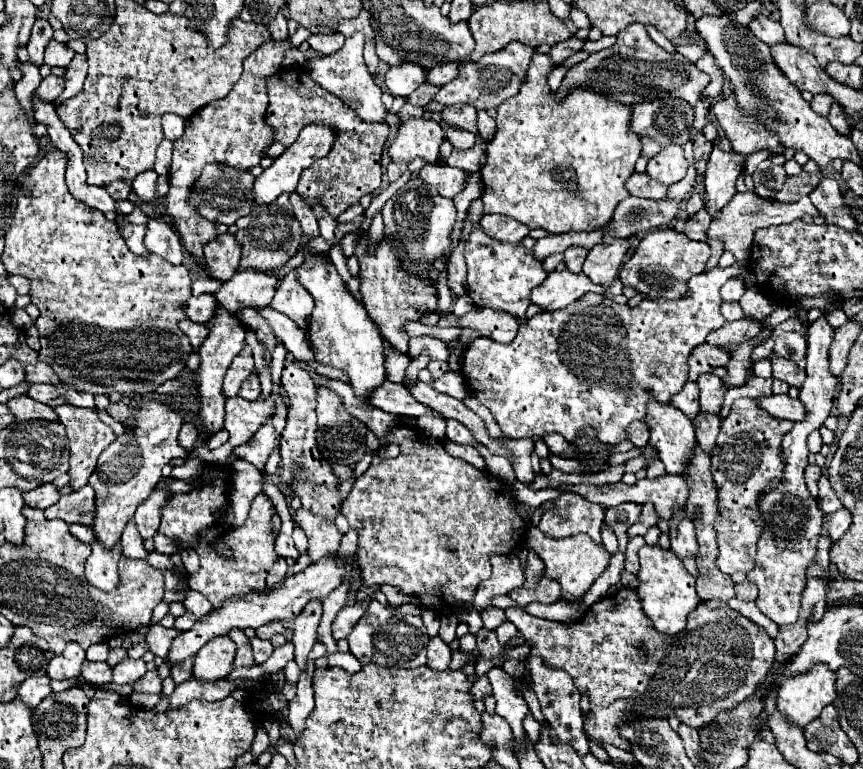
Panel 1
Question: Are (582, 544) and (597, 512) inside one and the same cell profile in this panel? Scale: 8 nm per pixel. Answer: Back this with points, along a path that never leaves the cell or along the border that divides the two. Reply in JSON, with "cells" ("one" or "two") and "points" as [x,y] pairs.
{"cells":"two","points":[[537,527],[554,538],[562,539],[584,533],[588,534],[597,543],[601,543]]}

